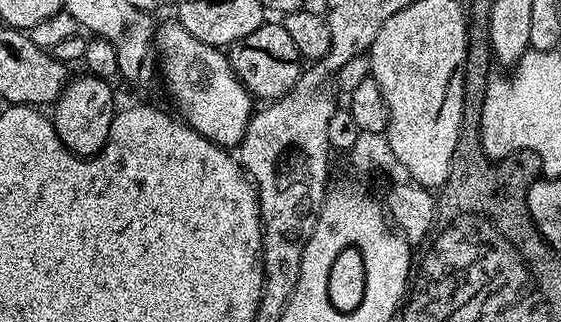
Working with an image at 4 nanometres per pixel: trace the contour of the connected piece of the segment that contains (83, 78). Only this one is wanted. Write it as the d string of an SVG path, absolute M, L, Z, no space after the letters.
M80 73L76 79L75 76L68 78L66 87L53 104L55 132L57 137L61 137L65 149L80 157L90 157L109 141L111 126L117 114L111 86L108 80L86 73Z

